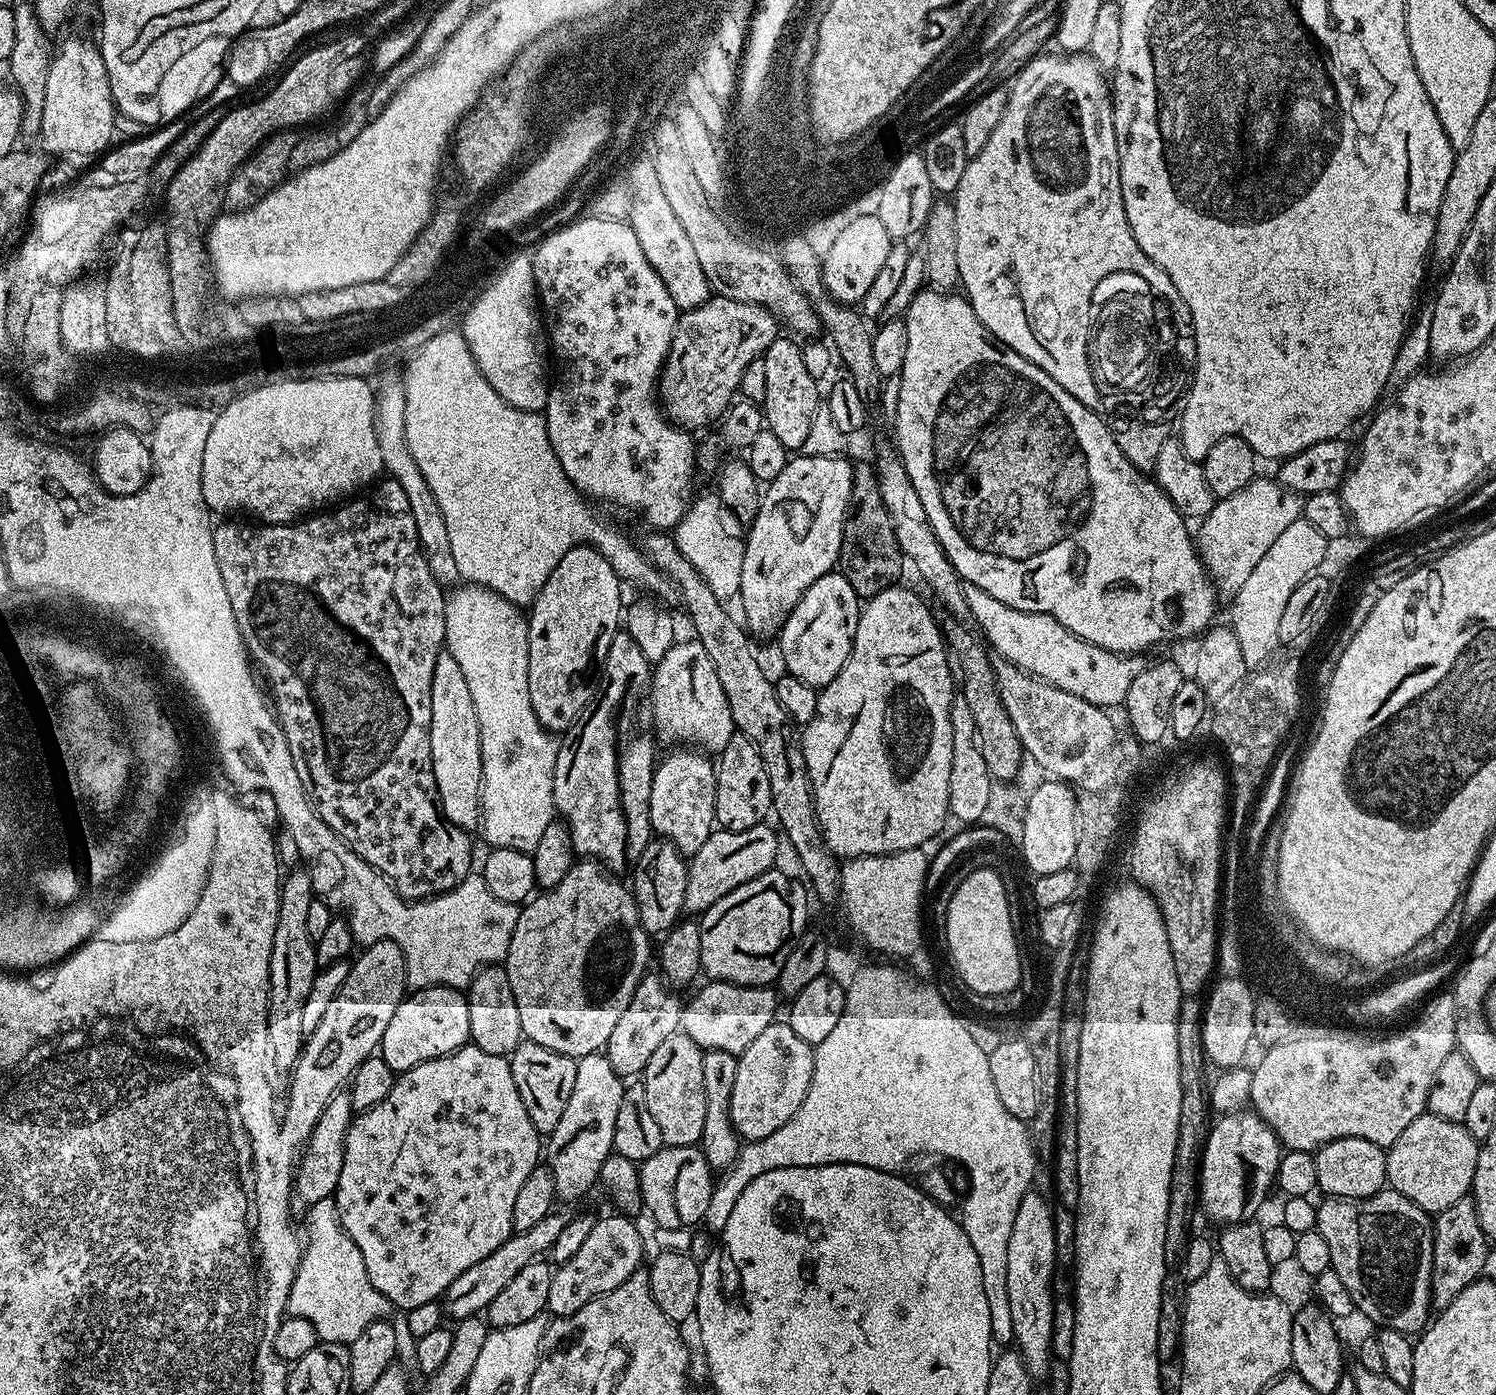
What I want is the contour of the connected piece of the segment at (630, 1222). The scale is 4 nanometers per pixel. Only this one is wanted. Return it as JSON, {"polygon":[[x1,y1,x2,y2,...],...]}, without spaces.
{"polygon":[[613,1214,597,1219,594,1230,590,1230,590,1235,586,1237,586,1242,582,1242,582,1246,578,1249,578,1254,574,1254,574,1258,570,1258,565,1264,559,1265,553,1271,552,1281,550,1282,550,1298,548,1299,547,1311,553,1317,564,1317,574,1314,575,1311,581,1310,592,1299,606,1295,608,1292,621,1286,622,1282,626,1282,635,1271,642,1268,640,1259,644,1256,644,1240,640,1237,640,1232,636,1229,637,1221,621,1214]]}

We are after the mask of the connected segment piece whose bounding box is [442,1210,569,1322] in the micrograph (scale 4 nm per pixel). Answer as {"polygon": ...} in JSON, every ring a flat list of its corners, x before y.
{"polygon":[[559,1210,549,1212,542,1222,538,1222,530,1230,517,1232,509,1236,494,1254,486,1254,482,1262,474,1262,470,1270,462,1270,454,1282,446,1289,442,1297,442,1312,445,1317,448,1316,453,1322,459,1322,470,1318,471,1316,481,1315,494,1302,497,1294,507,1286,510,1281,518,1275,530,1262,541,1259,545,1254,551,1253,554,1242,558,1242,558,1234,562,1234,562,1226,566,1226,569,1217,562,1214]]}

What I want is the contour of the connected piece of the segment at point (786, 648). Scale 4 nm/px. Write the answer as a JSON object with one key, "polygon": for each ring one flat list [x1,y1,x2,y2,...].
{"polygon":[[839,570,827,572,794,606,778,633,780,656,784,659,787,675,806,682,817,690,825,688,842,670,850,650,854,646,854,634,858,630,858,618,862,607,862,598,846,582]]}

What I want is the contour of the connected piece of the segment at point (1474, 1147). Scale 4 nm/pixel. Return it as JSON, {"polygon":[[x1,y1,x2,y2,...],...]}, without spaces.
{"polygon":[[1424,1111,1421,1116,1414,1118,1402,1134,1386,1150,1386,1181,1387,1187,1393,1192,1410,1198,1419,1208,1429,1214,1435,1214,1454,1206,1463,1196,1472,1191,1474,1170,1478,1166,1480,1144,1467,1130,1463,1123,1446,1118,1438,1118,1433,1112]]}

